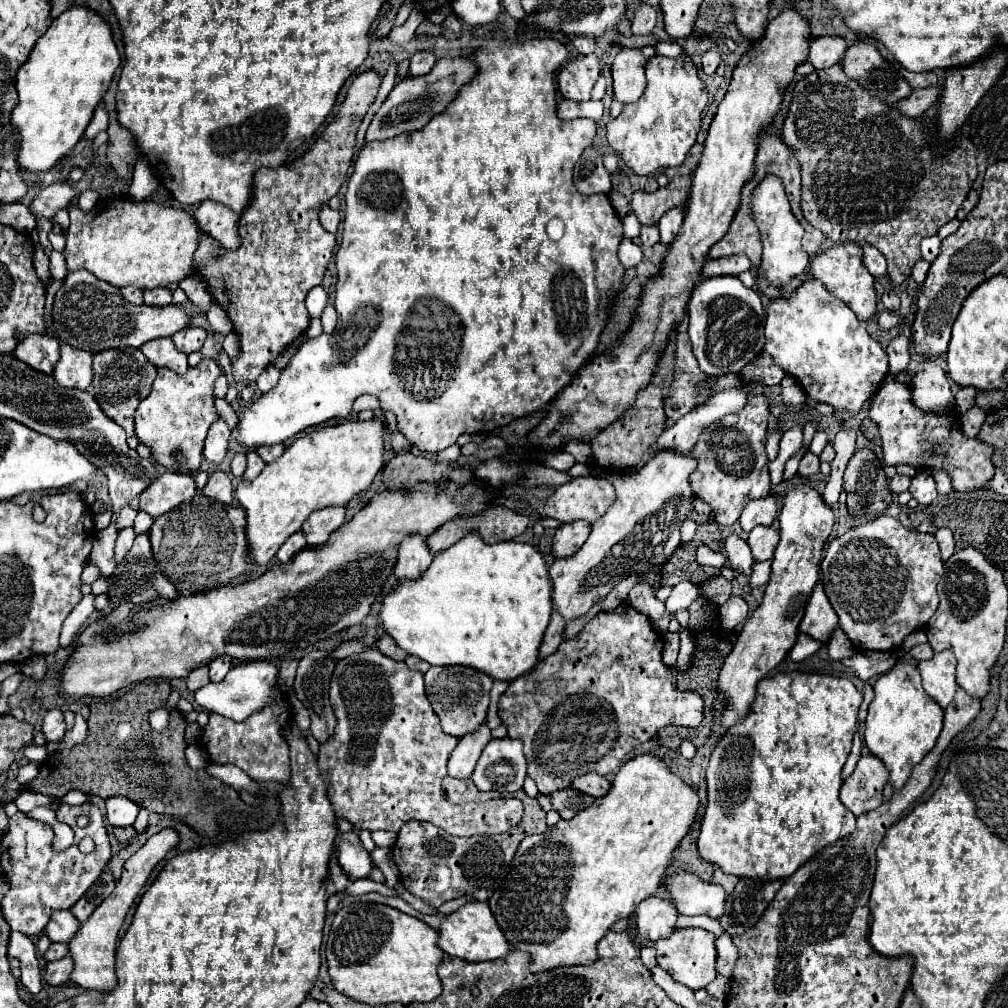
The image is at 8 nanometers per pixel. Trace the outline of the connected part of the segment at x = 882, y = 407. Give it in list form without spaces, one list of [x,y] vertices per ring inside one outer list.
[[[886,377],[874,395],[868,417],[880,429],[886,465],[910,463],[914,467],[944,469],[952,475],[952,487],[956,491],[980,489],[994,475],[990,445],[980,443],[978,439],[966,439],[962,431],[958,431],[958,419],[954,415],[932,415],[916,409],[910,399],[910,387],[892,377]]]

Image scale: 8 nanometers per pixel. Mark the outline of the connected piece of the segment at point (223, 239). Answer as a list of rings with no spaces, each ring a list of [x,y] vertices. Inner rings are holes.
[[[206,201],[196,209],[194,217],[198,219],[200,229],[218,239],[222,247],[230,251],[239,248],[241,240],[238,237],[238,219],[240,219],[238,213],[232,213],[230,209],[226,209],[216,201]]]

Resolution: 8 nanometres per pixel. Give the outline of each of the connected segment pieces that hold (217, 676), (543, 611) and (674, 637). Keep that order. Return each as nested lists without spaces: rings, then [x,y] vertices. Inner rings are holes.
[[[222,655],[222,657],[216,657],[210,661],[208,669],[210,669],[210,681],[220,681],[232,667],[232,659]]]
[[[476,533],[466,535],[450,549],[438,553],[432,565],[416,581],[402,581],[384,597],[380,619],[386,633],[406,653],[430,665],[466,665],[484,671],[498,681],[514,681],[530,673],[538,663],[538,649],[552,615],[552,581],[540,551],[530,543],[484,543]]]
[[[678,629],[676,633],[666,633],[664,635],[664,655],[662,655],[662,661],[668,665],[668,667],[674,667],[676,663],[676,657],[678,657],[678,645],[680,645],[680,631]]]

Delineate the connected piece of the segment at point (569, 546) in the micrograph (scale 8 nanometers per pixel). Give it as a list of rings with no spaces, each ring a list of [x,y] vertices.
[[[574,521],[568,525],[562,525],[556,529],[554,543],[552,543],[552,555],[556,559],[564,559],[574,555],[588,539],[590,535],[590,525],[586,521]]]

